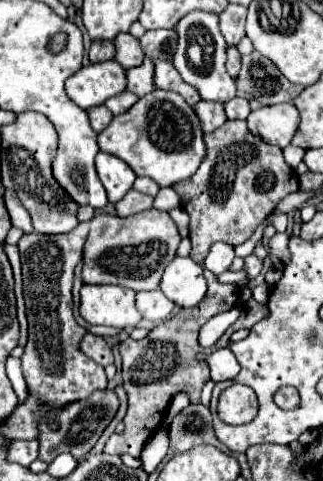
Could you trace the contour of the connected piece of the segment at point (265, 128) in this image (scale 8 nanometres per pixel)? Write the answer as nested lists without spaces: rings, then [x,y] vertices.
[[[293,103],[261,107],[257,111],[251,111],[247,123],[251,133],[271,145],[285,149],[299,127],[299,111]]]

